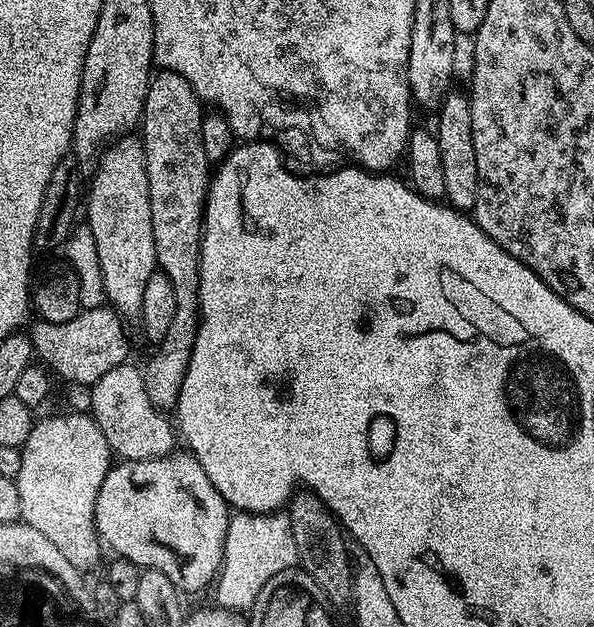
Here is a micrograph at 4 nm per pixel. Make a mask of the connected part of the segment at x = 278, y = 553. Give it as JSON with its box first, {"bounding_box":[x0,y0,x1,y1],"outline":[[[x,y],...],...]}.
{"bounding_box":[214,511,298,610],"outline":[[[235,511],[224,538],[222,567],[218,569],[214,596],[222,610],[242,610],[261,597],[264,582],[276,578],[284,570],[298,564],[296,538],[290,529],[290,517],[286,514]]]}

